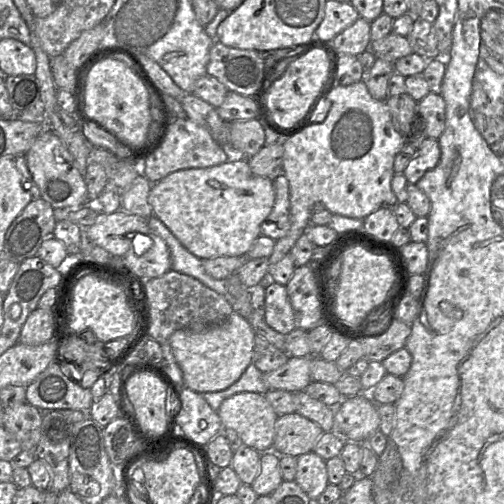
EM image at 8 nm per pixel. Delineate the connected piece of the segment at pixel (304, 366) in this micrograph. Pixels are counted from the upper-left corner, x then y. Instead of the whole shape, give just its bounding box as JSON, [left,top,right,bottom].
[264,355,319,392]

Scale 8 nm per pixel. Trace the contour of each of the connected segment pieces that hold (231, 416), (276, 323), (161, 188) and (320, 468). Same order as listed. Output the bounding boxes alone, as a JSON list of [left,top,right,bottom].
[[217,392,278,453],[265,282,296,334],[148,154,275,260],[295,451,329,502]]

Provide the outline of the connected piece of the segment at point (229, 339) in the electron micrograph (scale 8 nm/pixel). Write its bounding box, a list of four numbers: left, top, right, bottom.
[170,312,255,393]

